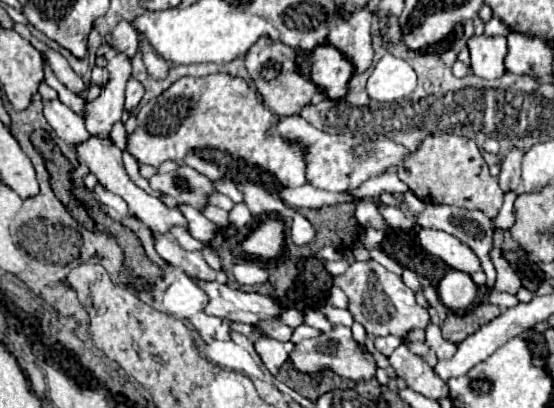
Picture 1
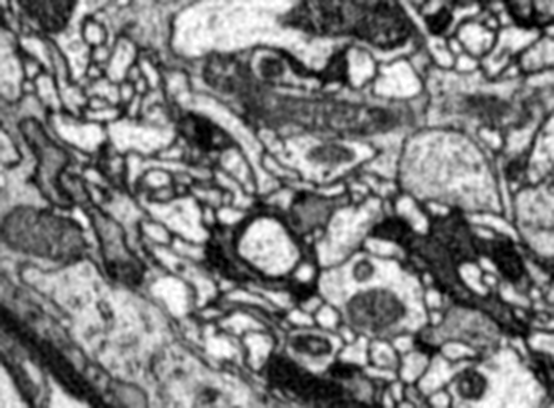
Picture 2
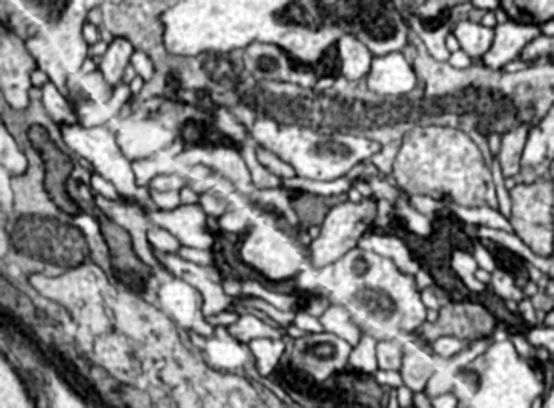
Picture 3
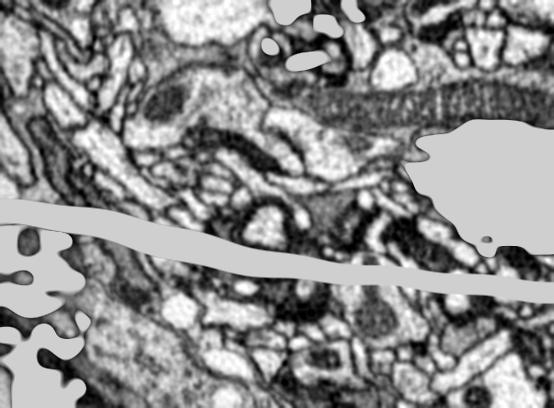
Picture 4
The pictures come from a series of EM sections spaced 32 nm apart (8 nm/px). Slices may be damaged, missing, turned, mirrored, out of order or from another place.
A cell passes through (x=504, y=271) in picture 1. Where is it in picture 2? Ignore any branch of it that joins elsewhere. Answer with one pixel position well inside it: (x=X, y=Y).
(x=508, y=294)

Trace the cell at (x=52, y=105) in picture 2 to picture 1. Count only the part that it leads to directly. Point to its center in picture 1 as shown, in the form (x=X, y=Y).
(x=71, y=128)

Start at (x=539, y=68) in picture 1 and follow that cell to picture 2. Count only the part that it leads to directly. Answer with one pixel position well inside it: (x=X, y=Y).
(x=510, y=41)

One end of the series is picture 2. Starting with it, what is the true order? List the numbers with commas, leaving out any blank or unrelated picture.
2, 3, 4, 1

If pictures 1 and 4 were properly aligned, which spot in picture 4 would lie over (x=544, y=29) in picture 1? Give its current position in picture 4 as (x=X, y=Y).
(x=545, y=23)

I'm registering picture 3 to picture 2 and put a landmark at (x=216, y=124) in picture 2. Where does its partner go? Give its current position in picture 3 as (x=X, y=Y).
(x=212, y=120)

